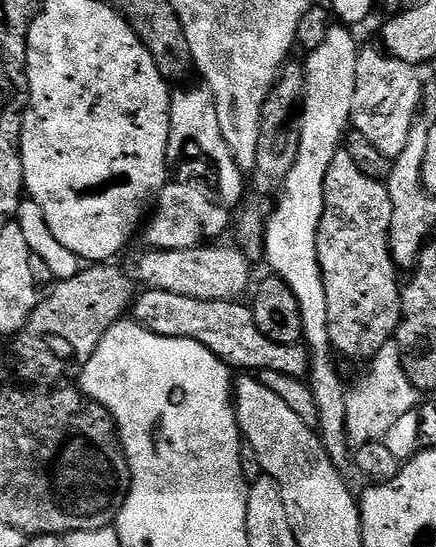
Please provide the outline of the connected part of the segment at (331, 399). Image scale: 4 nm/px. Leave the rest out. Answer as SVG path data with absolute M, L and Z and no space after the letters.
M347 26L332 27L331 33L317 46L317 50L306 58L305 75L307 78L307 95L305 97L305 111L303 114L303 133L301 133L301 146L297 154L297 162L293 170L283 179L278 189L279 201L275 204L275 213L267 216L267 233L263 239L265 264L271 267L270 271L281 277L293 296L297 298L297 306L301 306L301 326L303 327L302 343L309 349L309 387L313 394L313 402L319 411L317 431L323 448L329 454L334 464L346 465L349 460L349 445L346 434L346 398L348 389L343 386L342 380L335 373L335 364L331 361L333 349L329 338L329 302L325 302L325 282L321 274L321 266L317 258L317 234L323 217L325 198L325 174L329 174L329 162L333 162L337 146L344 143L351 124L351 111L353 110L353 94L357 86L357 58L361 51L360 45L355 45L351 37L352 29Z

